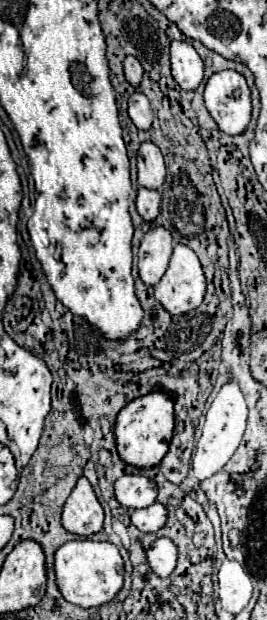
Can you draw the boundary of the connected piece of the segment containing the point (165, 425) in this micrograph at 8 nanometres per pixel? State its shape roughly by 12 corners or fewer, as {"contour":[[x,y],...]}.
{"contour":[[154,391],[114,427],[120,459],[138,469],[168,451],[174,407]]}

